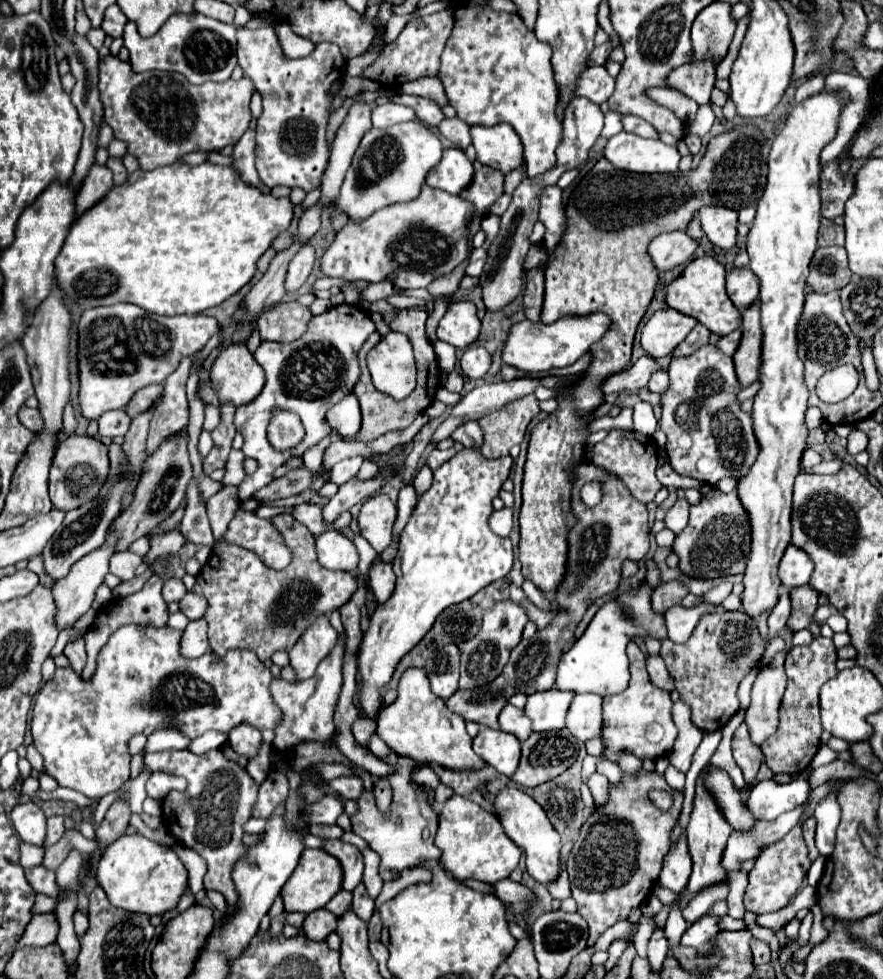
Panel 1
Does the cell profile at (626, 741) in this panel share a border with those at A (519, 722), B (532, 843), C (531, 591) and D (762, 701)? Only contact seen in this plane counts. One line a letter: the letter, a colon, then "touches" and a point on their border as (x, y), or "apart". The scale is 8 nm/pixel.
A: apart
B: apart
C: apart
D: apart

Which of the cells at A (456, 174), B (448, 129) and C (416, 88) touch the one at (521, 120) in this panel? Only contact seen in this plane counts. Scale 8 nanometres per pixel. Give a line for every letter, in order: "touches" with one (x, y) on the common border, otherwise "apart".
A: apart
B: touches (463, 121)
C: touches (443, 89)

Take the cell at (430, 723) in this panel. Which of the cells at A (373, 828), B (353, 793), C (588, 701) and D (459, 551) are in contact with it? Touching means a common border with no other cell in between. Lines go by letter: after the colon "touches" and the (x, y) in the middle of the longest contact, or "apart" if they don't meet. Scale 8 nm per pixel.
A: touches (409, 757)
B: apart
C: apart
D: touches (378, 711)

